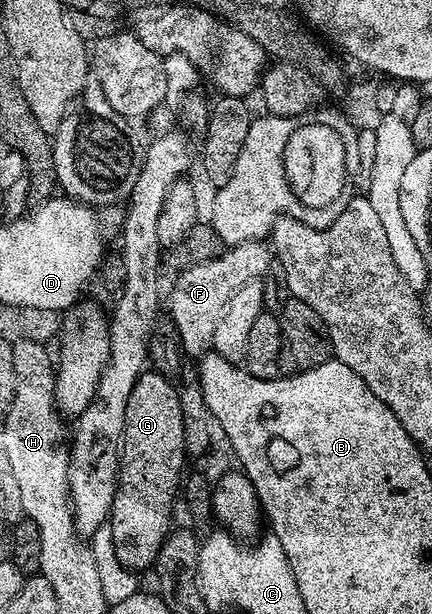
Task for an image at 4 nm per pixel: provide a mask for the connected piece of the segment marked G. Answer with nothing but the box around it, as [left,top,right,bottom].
[109,370,189,570]

